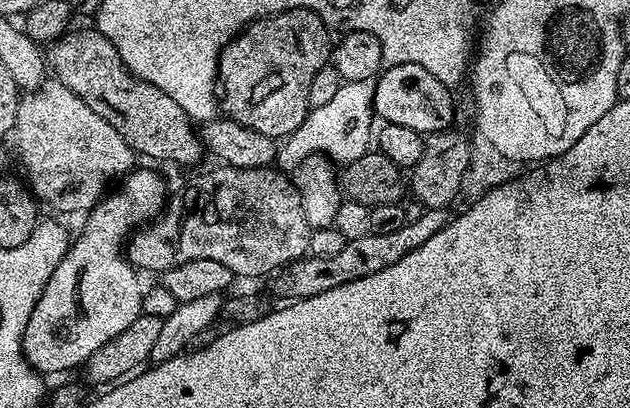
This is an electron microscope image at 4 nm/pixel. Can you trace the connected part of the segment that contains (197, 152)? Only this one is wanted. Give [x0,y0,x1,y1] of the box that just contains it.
[48,28,204,165]

